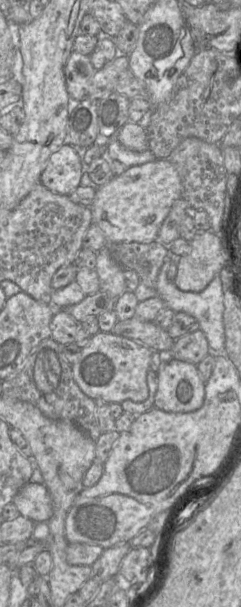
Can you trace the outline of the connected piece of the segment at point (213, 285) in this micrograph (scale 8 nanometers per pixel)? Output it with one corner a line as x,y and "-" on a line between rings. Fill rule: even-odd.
169,253
169,255
165,258
156,282
157,296
159,296
165,302
167,308
172,309
175,313
185,312
195,317
199,323
199,329
207,338
210,351
214,353
224,353
224,297
220,275
217,274
208,284
208,286
201,292
182,291
174,284
174,280
170,280
167,275
171,263
177,262
179,257
181,256
171,256

